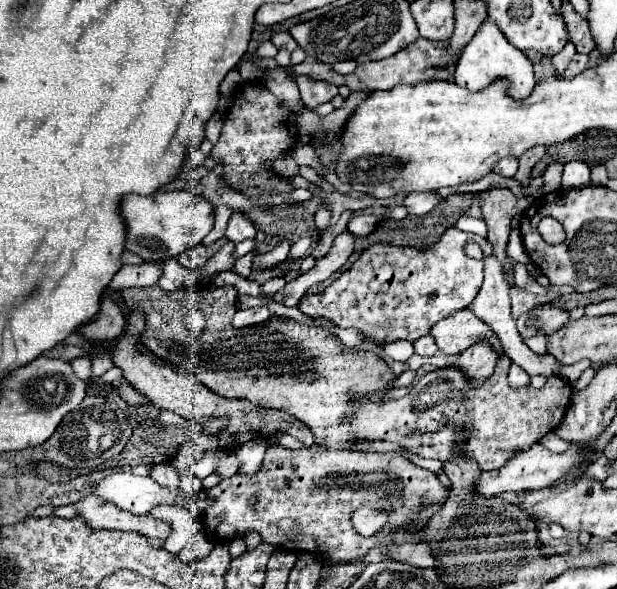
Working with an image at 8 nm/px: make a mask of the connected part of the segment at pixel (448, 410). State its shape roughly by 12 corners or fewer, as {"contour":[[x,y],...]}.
{"contour":[[511,360],[471,386],[425,374],[351,420],[359,440],[449,462],[455,436],[483,472],[563,420],[571,384],[511,390]]}

